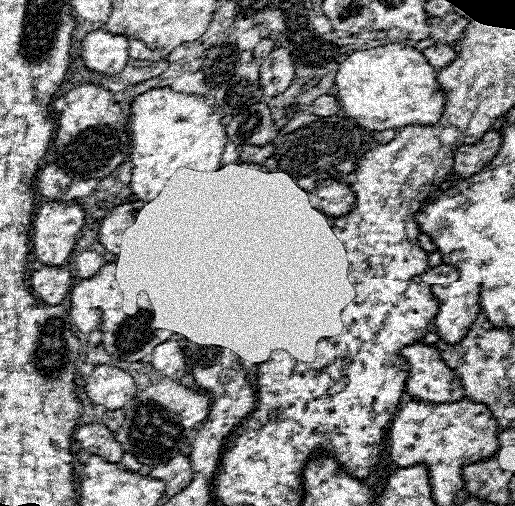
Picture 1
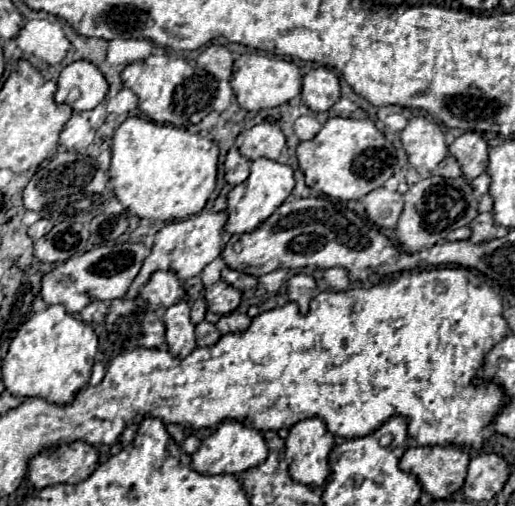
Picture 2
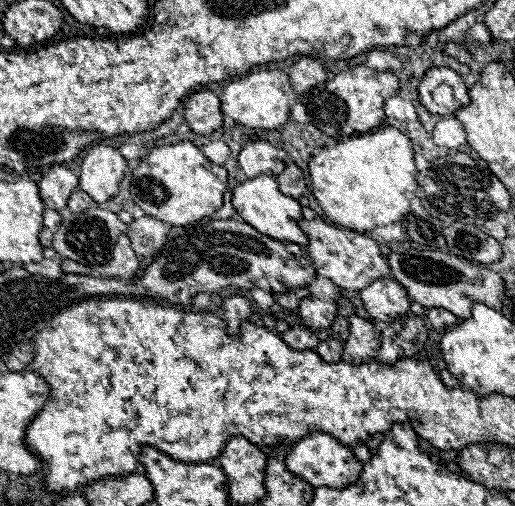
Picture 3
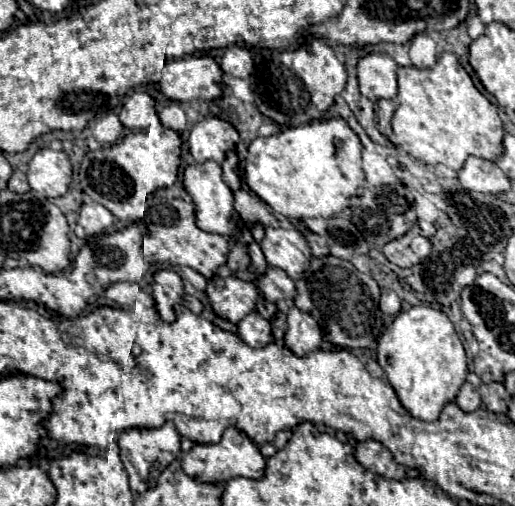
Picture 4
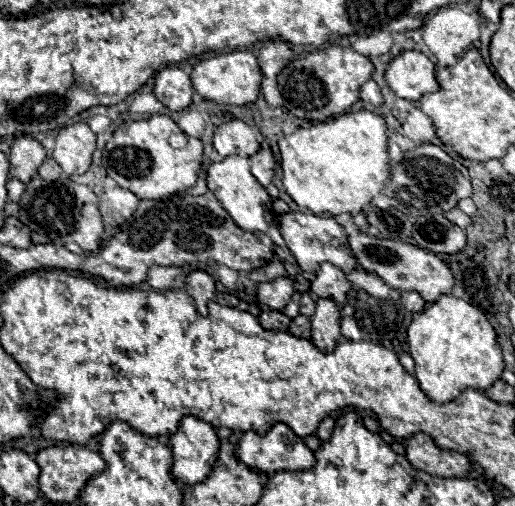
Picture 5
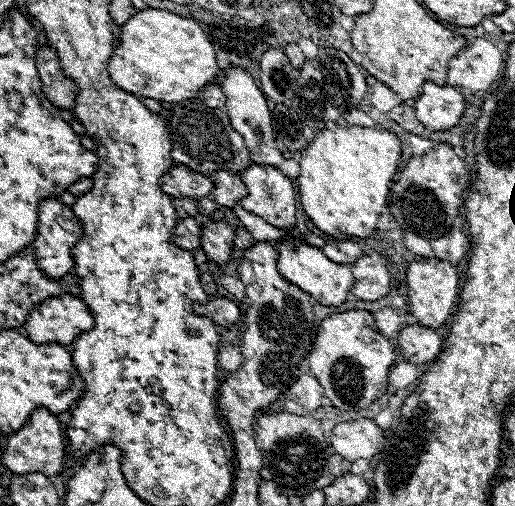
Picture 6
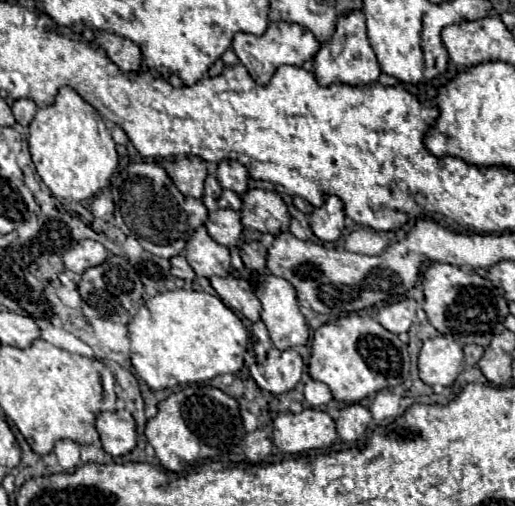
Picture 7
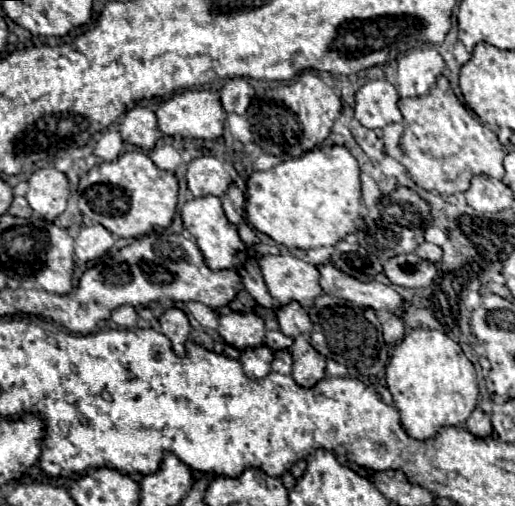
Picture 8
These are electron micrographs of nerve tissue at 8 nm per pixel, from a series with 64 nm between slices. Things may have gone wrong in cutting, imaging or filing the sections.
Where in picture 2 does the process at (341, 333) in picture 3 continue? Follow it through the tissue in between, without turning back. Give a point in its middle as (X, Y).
(197, 309)

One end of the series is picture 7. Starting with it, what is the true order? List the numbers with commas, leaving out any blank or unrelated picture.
7, 4, 1, 8, 6, 5, 2, 3

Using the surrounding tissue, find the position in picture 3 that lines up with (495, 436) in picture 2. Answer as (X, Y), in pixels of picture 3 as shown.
(52, 472)

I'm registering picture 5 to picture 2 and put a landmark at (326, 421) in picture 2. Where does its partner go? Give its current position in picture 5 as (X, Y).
(181, 420)

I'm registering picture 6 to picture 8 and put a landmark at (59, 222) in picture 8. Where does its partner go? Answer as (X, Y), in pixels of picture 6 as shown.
(325, 429)

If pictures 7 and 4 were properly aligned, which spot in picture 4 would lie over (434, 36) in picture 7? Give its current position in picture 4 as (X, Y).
(59, 498)

